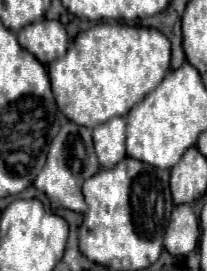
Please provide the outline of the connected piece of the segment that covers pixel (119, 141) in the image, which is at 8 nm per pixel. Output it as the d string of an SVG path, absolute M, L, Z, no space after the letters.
M112 118L92 132L94 150L102 168L112 168L126 158L126 120Z

